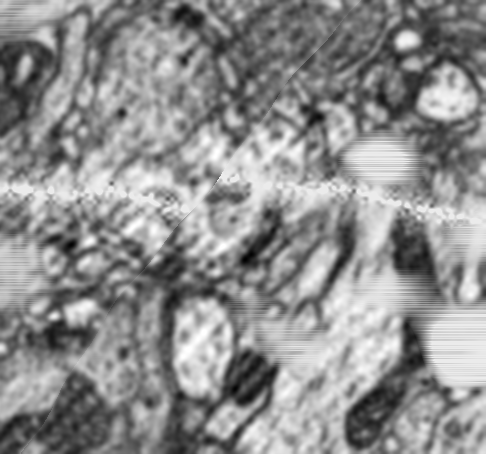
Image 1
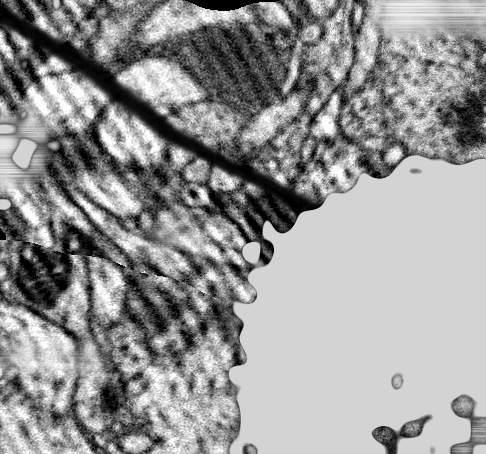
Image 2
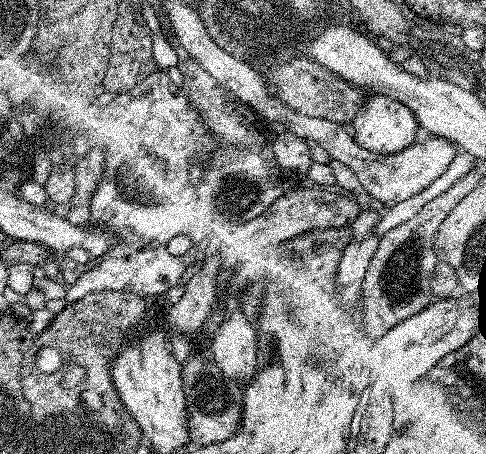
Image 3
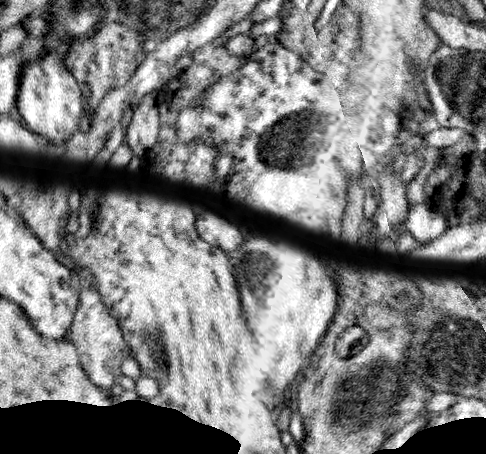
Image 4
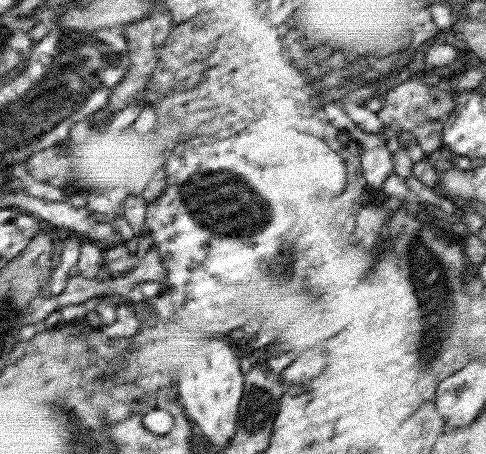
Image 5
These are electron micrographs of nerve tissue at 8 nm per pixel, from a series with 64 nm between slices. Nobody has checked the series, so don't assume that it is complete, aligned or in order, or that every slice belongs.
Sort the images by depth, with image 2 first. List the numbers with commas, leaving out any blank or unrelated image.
2, 3, 4, 5, 1

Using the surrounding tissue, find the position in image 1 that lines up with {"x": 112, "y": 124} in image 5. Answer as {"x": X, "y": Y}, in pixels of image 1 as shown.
{"x": 51, "y": 137}

